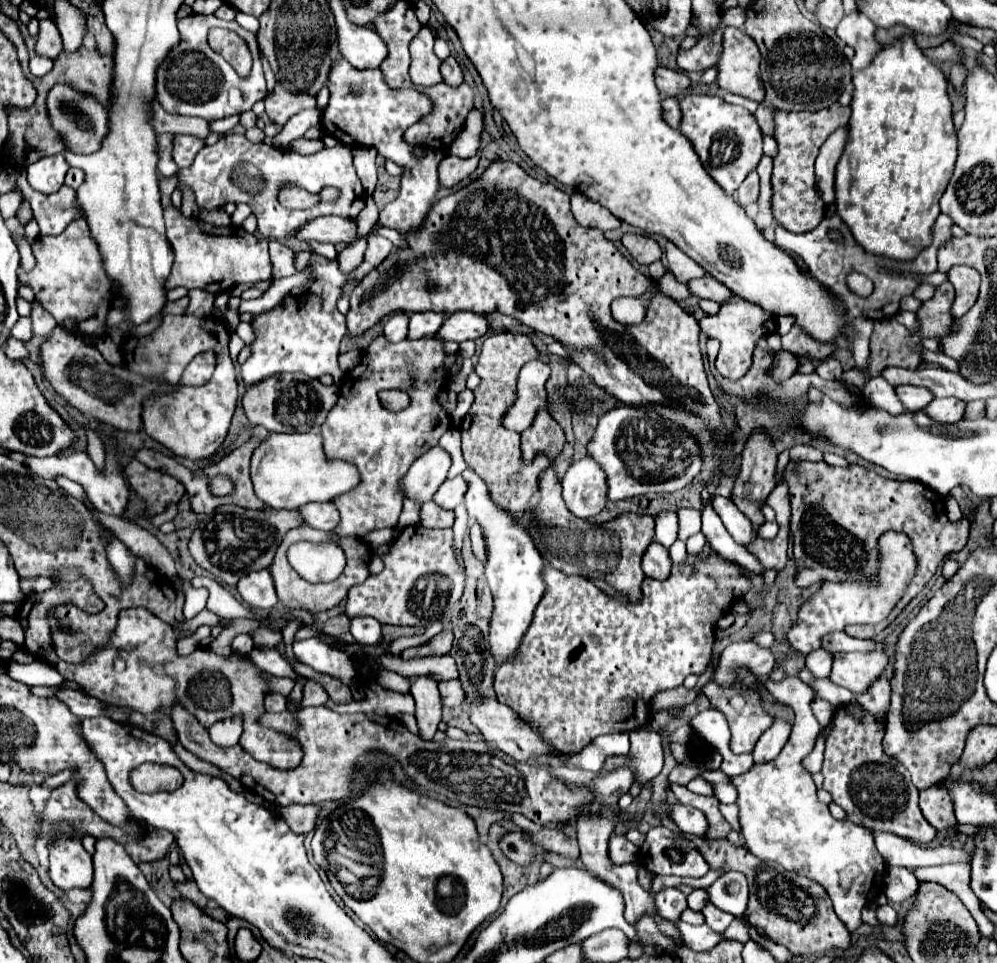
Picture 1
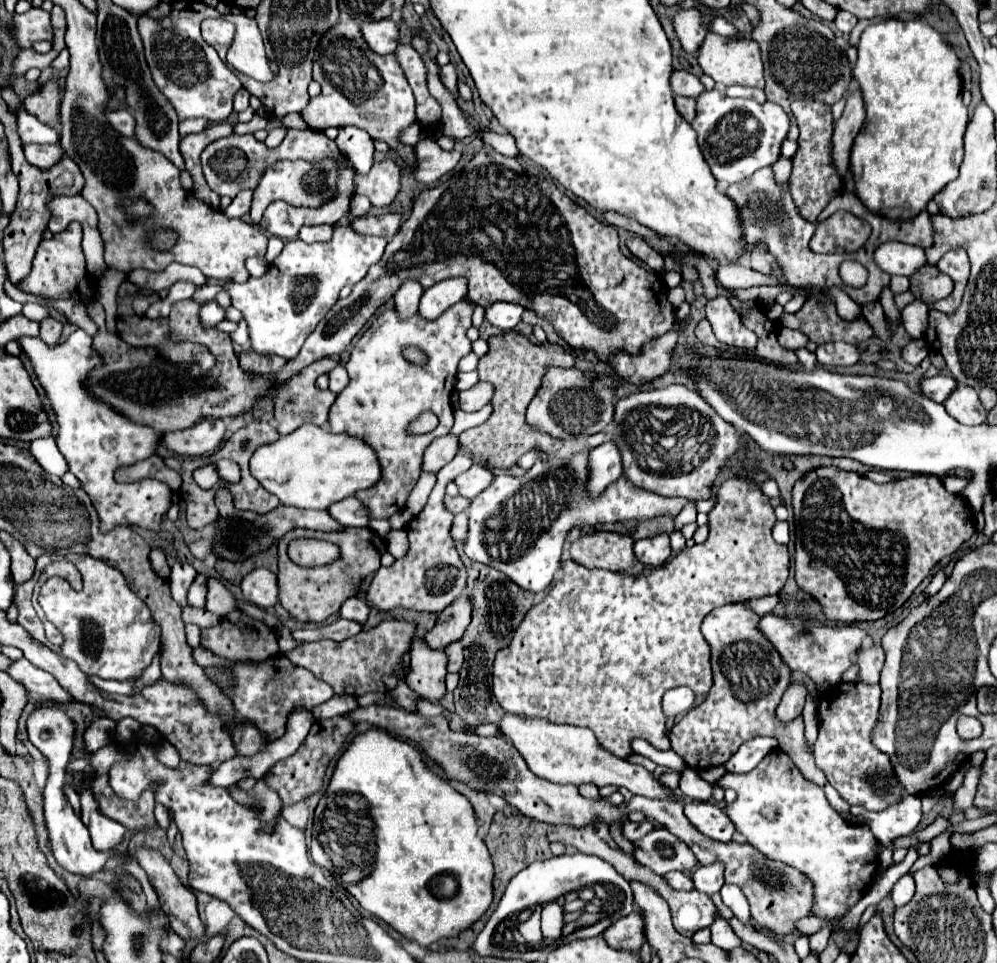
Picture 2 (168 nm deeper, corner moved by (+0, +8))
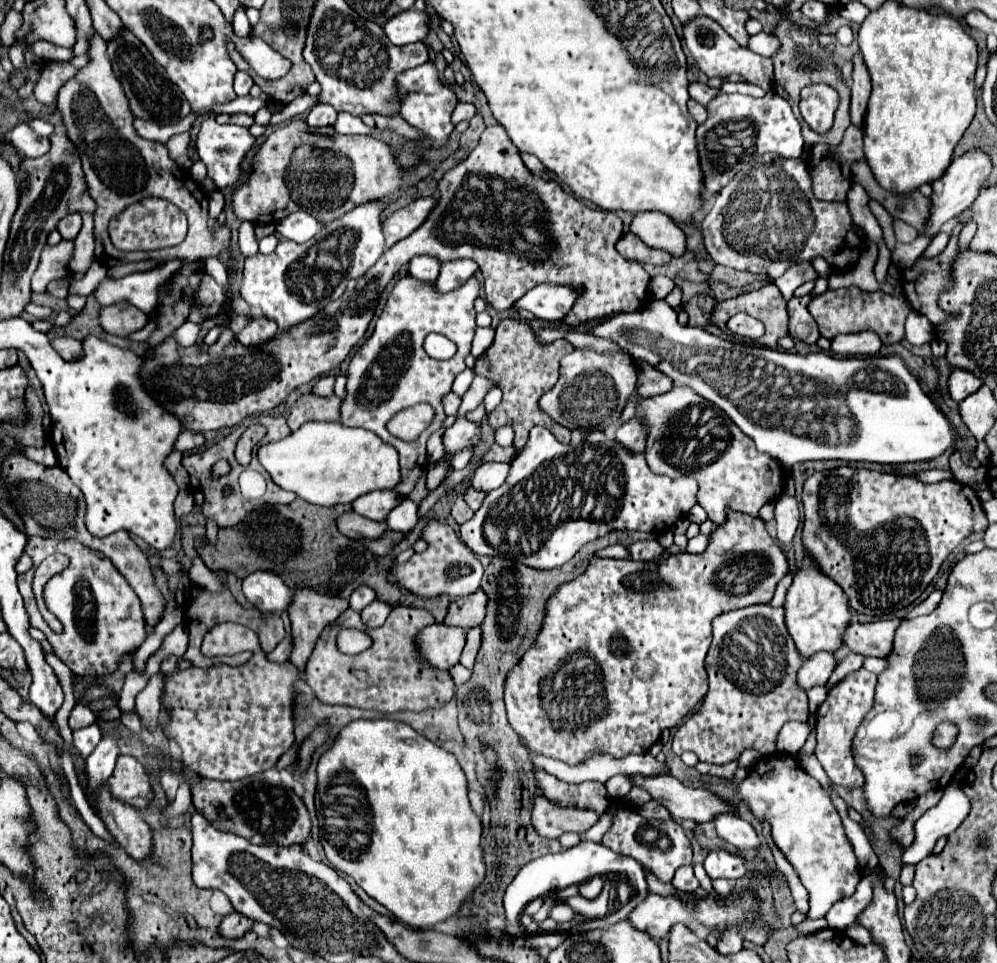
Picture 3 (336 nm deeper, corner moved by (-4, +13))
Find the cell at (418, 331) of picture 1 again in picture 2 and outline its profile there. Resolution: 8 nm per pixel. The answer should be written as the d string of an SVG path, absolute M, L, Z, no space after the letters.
M447 278L443 282L433 284L431 288L423 292L419 314L423 314L423 318L427 320L433 320L435 316L439 316L443 310L447 310L449 306L453 306L455 302L459 302L465 296L467 296L467 280L465 278Z

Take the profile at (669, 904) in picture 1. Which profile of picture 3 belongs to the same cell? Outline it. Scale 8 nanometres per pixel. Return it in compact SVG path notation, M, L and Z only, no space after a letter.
M679 867L679 869L675 871L673 885L675 885L679 891L687 891L687 893L697 891L697 889L699 889L699 881L697 881L695 875L693 875L693 867Z

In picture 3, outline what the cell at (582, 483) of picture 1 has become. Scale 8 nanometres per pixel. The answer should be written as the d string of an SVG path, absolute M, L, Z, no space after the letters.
M633 417L631 421L619 425L615 441L619 441L619 445L623 445L629 453L641 453L645 449L645 427L641 419Z

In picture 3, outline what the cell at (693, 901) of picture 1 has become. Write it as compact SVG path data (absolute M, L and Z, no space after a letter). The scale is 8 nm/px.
M723 849L709 851L703 865L711 879L739 879L745 875L743 859Z

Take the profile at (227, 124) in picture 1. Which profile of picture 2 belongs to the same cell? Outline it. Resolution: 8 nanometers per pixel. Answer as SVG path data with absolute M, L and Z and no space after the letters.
M203 118L183 120L183 122L179 124L179 134L181 134L181 138L183 138L183 136L189 136L189 134L197 134L197 132L201 132L205 126L207 126L207 120L203 120Z

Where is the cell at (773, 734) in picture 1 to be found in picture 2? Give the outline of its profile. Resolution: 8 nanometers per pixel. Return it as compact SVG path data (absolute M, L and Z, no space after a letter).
M793 682L787 688L787 692L783 694L783 700L781 700L779 710L777 710L777 718L785 720L785 722L797 718L801 714L801 710L803 710L807 694L809 694L809 690L807 690L807 686L803 682Z

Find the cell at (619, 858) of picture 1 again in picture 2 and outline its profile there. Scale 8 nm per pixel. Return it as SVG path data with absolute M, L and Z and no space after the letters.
M627 820L625 822L625 826L623 826L623 836L627 838L627 840L639 840L639 838L643 838L647 832L651 832L655 826L653 826L653 822L649 822L649 820L643 820L643 822L631 822L631 820Z

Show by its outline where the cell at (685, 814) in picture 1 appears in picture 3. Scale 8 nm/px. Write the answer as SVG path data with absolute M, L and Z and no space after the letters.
M719 813L719 817L713 819L713 825L721 839L741 851L753 851L759 847L759 837L755 835L755 829L733 813Z

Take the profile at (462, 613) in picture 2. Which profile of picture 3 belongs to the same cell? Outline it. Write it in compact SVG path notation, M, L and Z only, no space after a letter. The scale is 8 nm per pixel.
M477 589L467 597L451 601L443 623L453 627L463 627L463 629L477 627L485 619L485 605L487 605L487 595L481 589Z

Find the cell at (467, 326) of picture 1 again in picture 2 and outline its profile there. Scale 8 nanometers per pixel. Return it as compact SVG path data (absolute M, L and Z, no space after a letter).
M495 302L491 308L485 310L485 318L501 328L503 332L509 332L513 330L519 322L521 322L521 316L527 308L521 306L521 304L513 304L513 302Z

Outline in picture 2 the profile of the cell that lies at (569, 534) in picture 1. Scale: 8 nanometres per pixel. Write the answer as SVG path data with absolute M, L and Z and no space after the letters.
M575 532L571 536L571 558L587 568L603 568L611 572L627 572L635 564L635 554L633 554L633 540L629 536L613 534L613 532L597 532L589 536L581 536Z

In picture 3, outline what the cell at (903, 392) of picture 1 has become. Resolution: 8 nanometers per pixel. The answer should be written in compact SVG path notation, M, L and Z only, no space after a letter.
M955 369L949 375L949 395L953 401L963 401L967 395L975 393L981 387L981 379L977 379L973 373L963 371L963 369Z

